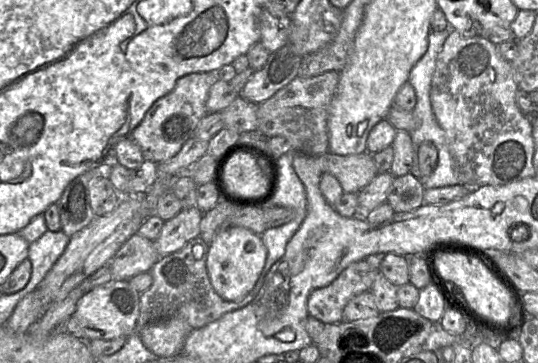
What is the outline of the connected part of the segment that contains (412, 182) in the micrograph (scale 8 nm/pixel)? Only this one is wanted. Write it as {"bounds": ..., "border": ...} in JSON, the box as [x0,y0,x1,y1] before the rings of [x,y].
{"bounds":[386,174,425,214],"border":[[[413,174],[397,176],[394,178],[386,203],[396,214],[411,212],[422,206],[425,190],[422,182]]]}

